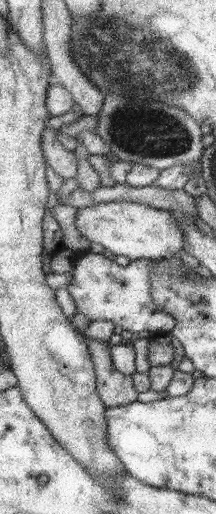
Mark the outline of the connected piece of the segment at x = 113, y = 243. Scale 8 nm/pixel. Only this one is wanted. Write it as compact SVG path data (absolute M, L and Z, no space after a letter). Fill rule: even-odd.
M128 201L102 202L79 208L75 213L75 227L88 242L99 244L112 254L136 259L169 259L183 250L183 236L176 219L169 211Z

